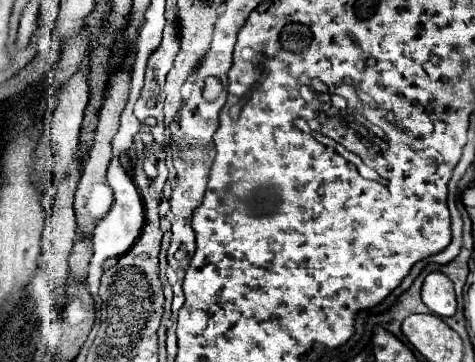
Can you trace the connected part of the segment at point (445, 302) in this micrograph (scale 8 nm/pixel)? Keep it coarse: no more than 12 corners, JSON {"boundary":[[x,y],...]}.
{"boundary":[[442,272],[426,276],[422,300],[436,316],[456,312],[454,284]]}

